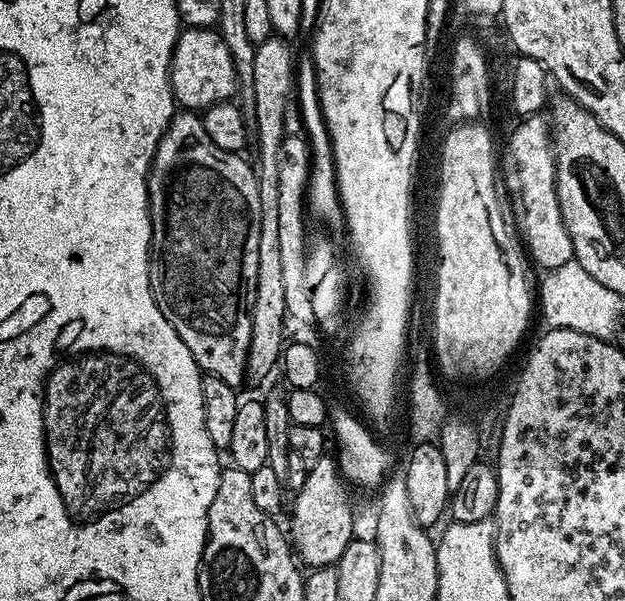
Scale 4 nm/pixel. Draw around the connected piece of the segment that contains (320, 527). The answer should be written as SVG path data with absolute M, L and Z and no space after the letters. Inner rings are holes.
M329 455L319 458L314 465L308 466L300 485L301 490L293 501L293 518L289 521L289 529L287 525L292 548L302 562L306 561L306 566L315 569L322 569L325 565L336 566L347 543L355 540L353 505L345 490L346 482L338 472L338 462Z

